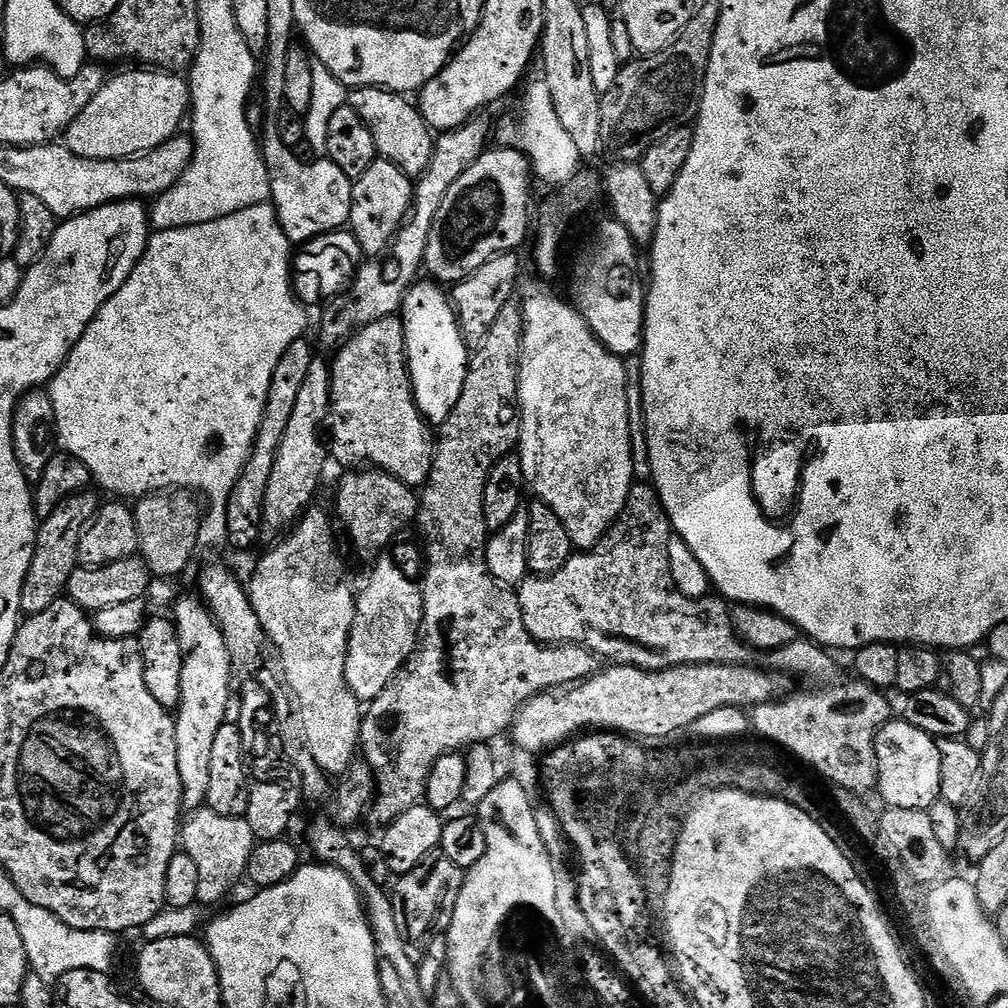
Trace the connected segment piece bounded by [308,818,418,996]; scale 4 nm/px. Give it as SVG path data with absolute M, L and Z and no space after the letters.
M335 819L316 820L308 828L308 844L312 847L312 852L317 861L321 864L331 864L332 867L342 870L354 882L354 886L360 892L360 898L366 905L368 919L372 926L372 931L376 933L376 950L381 960L394 965L398 973L402 988L408 988L412 996L416 996L416 984L418 982L418 964L406 954L406 942L402 942L402 933L398 930L398 921L394 919L394 906L391 895L387 891L376 885L374 877L368 873L368 868L364 865L362 857L356 853L356 848L352 845L352 840L347 836L345 829L337 824Z

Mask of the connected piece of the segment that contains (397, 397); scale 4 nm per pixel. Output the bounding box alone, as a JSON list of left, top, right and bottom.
[330,315,434,486]

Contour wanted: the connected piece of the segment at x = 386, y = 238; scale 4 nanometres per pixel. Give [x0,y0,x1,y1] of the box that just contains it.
[347,158,414,258]

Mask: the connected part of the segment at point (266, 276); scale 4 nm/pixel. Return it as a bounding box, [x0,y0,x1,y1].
[50,203,308,549]

